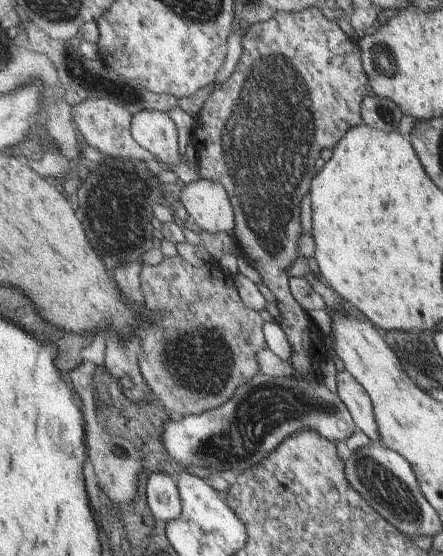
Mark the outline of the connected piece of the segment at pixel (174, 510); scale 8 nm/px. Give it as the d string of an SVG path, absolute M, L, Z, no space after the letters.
M155 472L148 476L146 503L153 517L165 523L179 516L181 507L178 490L166 473Z

